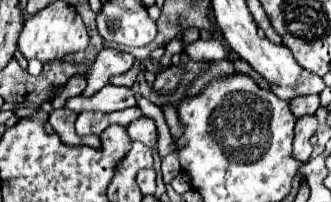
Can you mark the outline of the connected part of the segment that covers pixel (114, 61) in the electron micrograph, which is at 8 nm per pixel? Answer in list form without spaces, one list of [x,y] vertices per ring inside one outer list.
[[[104,48],[98,54],[96,62],[90,64],[92,74],[88,74],[88,84],[86,84],[84,92],[82,92],[82,96],[90,98],[102,86],[106,86],[112,76],[118,76],[118,74],[124,74],[126,70],[130,70],[132,64],[134,64],[134,56],[132,54],[120,52],[120,50],[114,50],[114,48]]]

